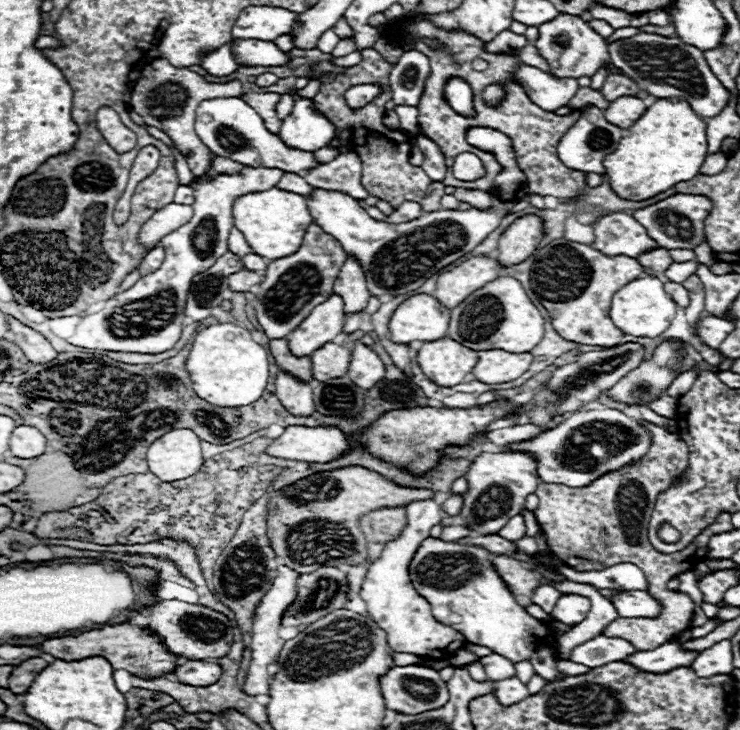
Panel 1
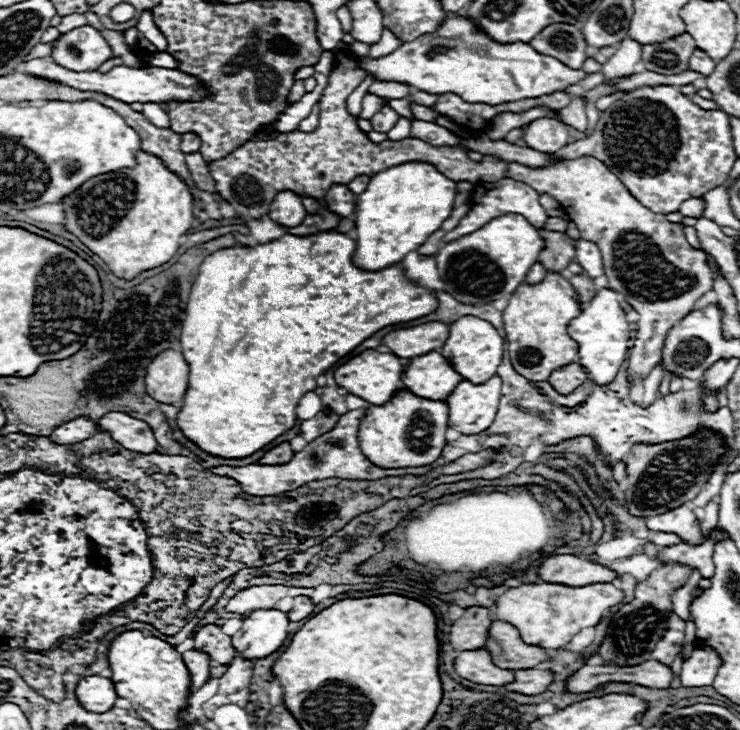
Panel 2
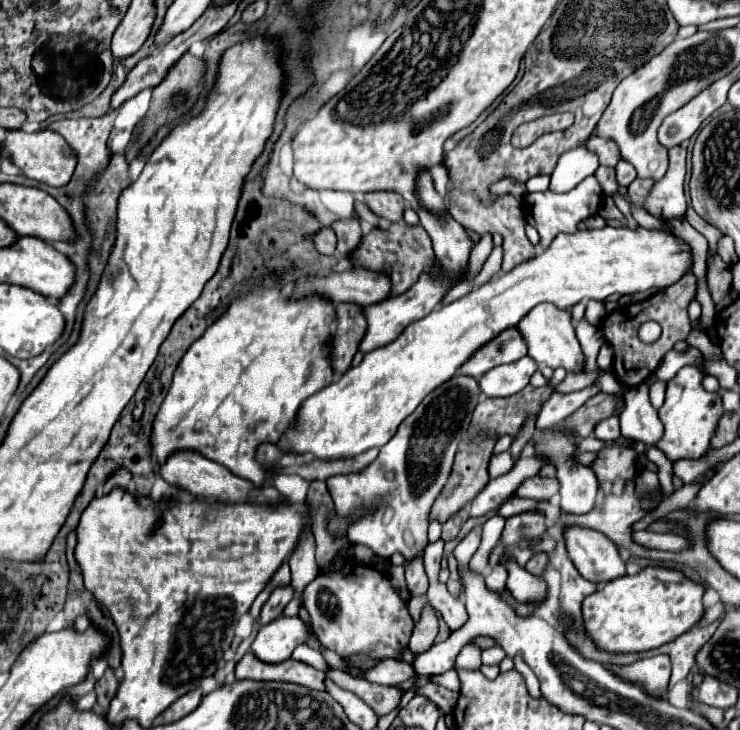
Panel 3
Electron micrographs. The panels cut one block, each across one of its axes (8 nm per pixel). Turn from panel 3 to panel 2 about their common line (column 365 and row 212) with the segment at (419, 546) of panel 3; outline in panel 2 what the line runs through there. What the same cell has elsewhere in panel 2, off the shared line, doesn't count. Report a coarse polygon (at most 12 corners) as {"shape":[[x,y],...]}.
{"shape":[[510,178],[478,184],[470,212],[442,238],[448,244],[488,220],[522,214],[542,228],[538,192]]}

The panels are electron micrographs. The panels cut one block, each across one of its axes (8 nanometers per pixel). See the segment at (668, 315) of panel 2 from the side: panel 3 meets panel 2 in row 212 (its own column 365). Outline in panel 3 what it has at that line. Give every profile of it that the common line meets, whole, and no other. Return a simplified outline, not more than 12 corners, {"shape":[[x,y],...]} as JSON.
{"shape":[[348,560],[302,596],[324,648],[402,660],[414,620]]}

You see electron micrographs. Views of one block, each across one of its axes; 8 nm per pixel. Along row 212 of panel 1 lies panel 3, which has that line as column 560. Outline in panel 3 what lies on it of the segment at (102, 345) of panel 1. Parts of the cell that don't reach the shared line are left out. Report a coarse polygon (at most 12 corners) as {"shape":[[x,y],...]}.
{"shape":[[596,176],[574,190],[528,194],[526,222],[546,248],[602,202]]}

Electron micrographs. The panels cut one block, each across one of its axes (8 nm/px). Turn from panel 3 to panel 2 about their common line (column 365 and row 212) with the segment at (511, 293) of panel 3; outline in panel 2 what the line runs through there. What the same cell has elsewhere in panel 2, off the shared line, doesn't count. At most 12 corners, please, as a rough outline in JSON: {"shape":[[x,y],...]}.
{"shape":[[428,162],[356,198],[354,264],[400,262],[450,218],[456,182]]}

